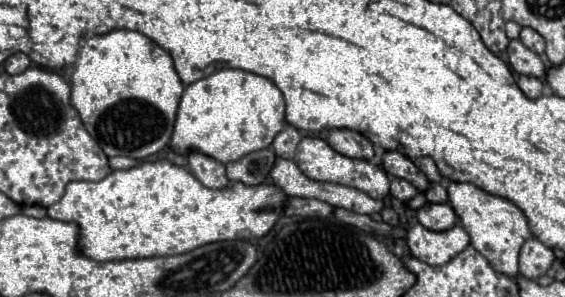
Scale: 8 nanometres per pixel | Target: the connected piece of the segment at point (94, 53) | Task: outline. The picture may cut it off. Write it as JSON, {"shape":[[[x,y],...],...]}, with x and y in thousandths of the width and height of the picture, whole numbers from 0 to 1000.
{"shape":[[[198,101],[184,121],[156,128],[142,162],[142,189],[127,242],[127,357],[138,370],[156,451],[177,485],[188,525],[227,525],[255,539],[294,498],[304,458],[322,310],[326,290],[308,229],[304,189],[255,114],[234,101]]]}

